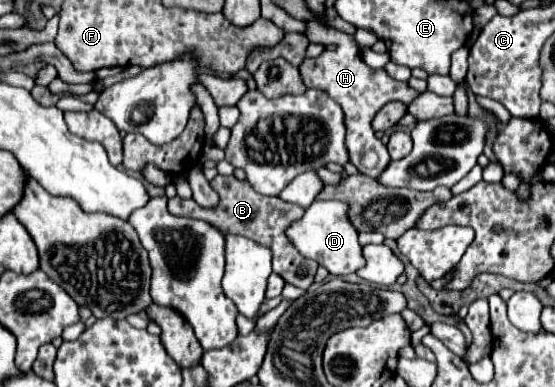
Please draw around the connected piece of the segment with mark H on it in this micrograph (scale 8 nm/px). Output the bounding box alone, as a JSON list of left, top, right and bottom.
[300,23,420,179]

